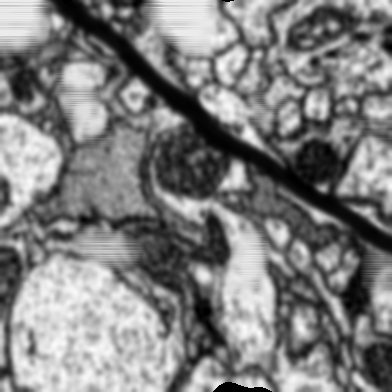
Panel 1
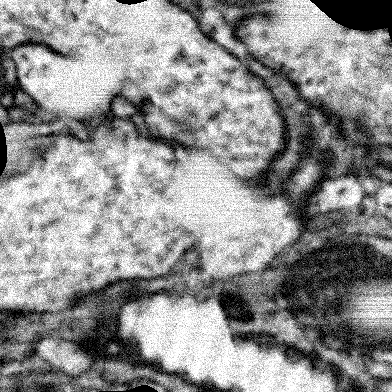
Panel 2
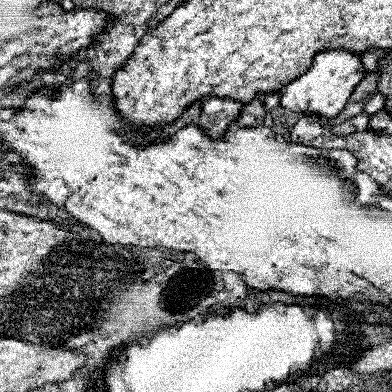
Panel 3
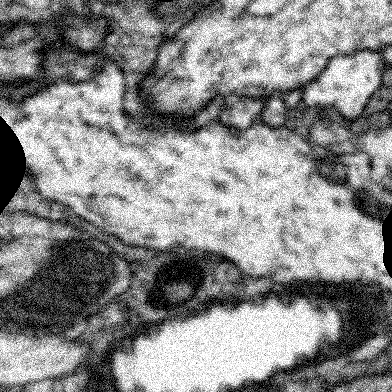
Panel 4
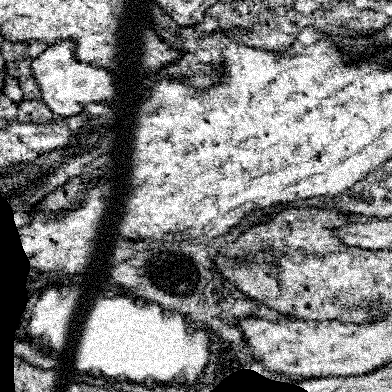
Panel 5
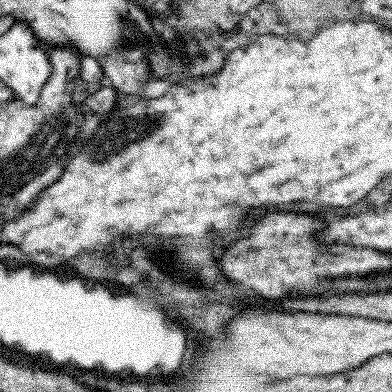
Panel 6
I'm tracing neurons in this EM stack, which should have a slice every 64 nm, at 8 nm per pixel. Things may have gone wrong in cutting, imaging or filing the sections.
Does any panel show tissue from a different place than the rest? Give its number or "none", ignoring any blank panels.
1

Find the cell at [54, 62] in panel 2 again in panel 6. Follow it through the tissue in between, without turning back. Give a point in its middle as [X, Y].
[20, 63]

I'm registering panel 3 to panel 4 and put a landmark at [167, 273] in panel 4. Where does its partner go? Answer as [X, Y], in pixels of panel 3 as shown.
[185, 277]

